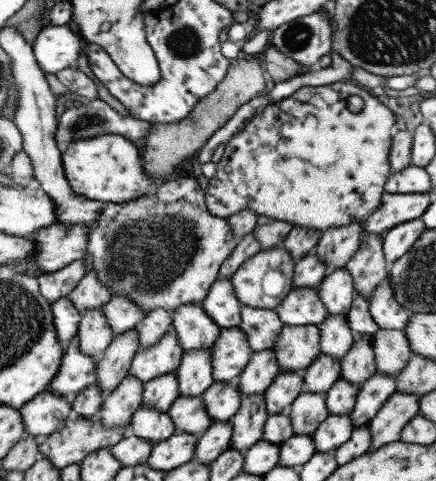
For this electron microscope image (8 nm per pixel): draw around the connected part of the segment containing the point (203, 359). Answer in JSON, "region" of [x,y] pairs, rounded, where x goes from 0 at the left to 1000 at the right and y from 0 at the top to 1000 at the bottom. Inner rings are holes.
{"region":[[[482,723],[422,732],[399,773],[411,823],[433,827],[456,821],[489,796]]]}

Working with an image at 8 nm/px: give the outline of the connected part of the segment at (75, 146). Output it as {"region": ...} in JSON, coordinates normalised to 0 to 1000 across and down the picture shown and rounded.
{"region":[[[236,279],[195,291],[158,293],[149,314],[138,320],[138,337],[149,374],[158,378],[163,395],[181,407],[193,407],[204,418],[227,422],[282,424],[312,416],[317,407],[351,397],[358,380],[349,372],[337,372],[328,360],[323,343],[323,316],[303,299],[300,293],[282,289],[273,279]]]}

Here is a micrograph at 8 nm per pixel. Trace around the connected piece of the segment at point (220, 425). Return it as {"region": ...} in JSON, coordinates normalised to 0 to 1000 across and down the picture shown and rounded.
{"region":[[[484,877],[452,913],[440,952],[456,965],[477,965],[528,931],[530,884],[525,877]]]}

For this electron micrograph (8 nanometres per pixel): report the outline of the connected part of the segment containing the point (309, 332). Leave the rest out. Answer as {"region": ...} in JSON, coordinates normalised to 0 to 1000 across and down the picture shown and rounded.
{"region":[[[722,674],[704,678],[647,678],[635,707],[622,723],[647,773],[693,775],[734,736],[732,682]]]}

